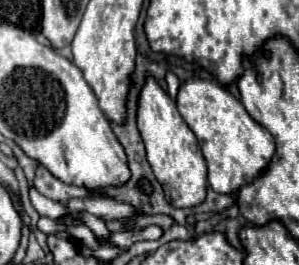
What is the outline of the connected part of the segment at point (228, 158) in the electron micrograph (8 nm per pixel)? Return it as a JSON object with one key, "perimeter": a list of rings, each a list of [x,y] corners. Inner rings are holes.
{"perimeter":[[[187,78],[179,86],[177,108],[199,140],[201,152],[207,162],[207,180],[215,192],[237,192],[241,186],[257,178],[275,154],[273,136],[247,114],[239,98],[235,98],[217,82]]]}

